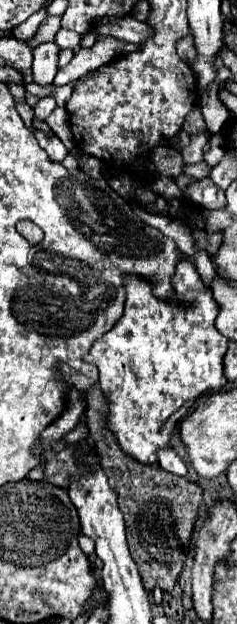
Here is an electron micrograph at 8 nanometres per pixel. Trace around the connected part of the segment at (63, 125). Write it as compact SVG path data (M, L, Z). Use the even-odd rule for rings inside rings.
M57 106L55 111L46 119L46 123L69 151L75 146L65 108Z

